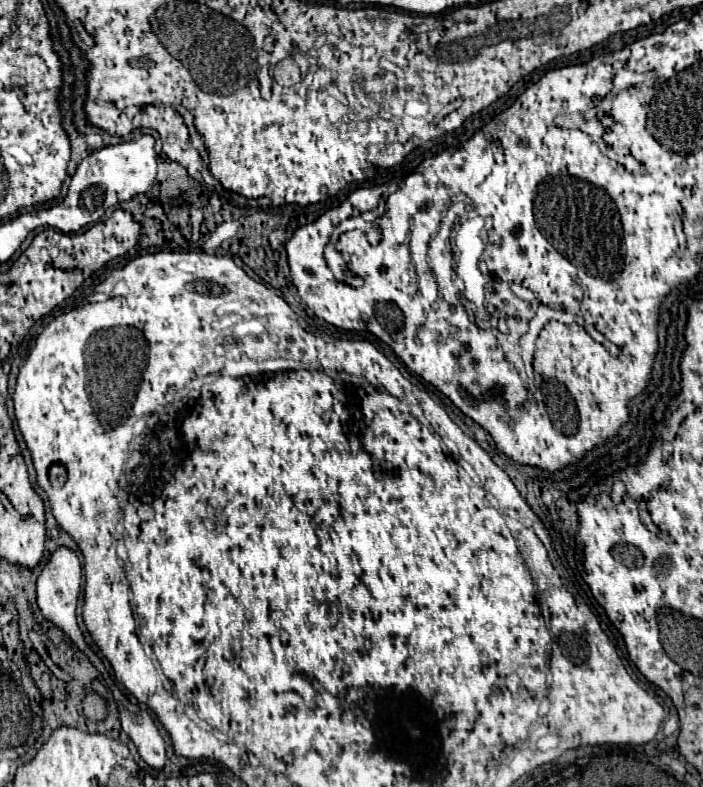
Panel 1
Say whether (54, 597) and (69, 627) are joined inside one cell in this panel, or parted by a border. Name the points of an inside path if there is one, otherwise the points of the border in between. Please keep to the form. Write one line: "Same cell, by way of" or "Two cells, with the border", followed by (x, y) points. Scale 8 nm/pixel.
Same cell, by way of (60, 612)

